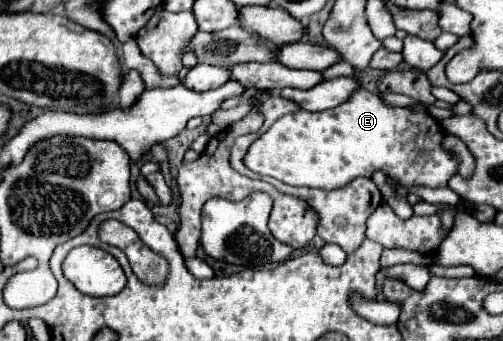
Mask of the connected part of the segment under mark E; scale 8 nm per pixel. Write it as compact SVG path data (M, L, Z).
M365 88L357 90L349 102L343 102L339 108L322 112L287 114L279 118L265 134L261 134L247 150L243 162L249 170L261 176L277 178L289 186L337 190L345 188L351 180L365 176L371 178L375 172L383 172L389 182L395 182L397 188L427 186L427 188L445 188L449 178L457 174L457 158L443 148L443 128L439 122L425 110L411 110L401 106L389 106L379 94L371 94Z

